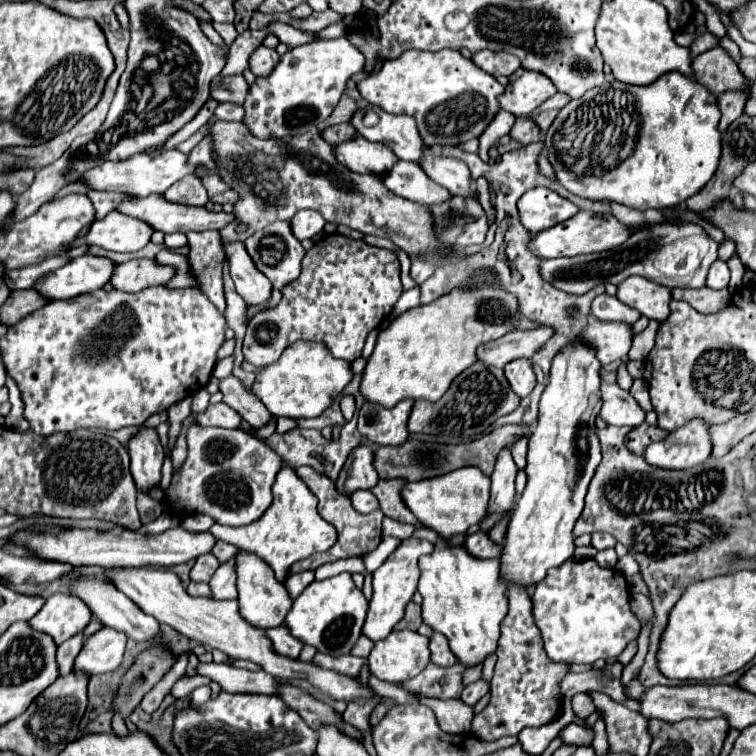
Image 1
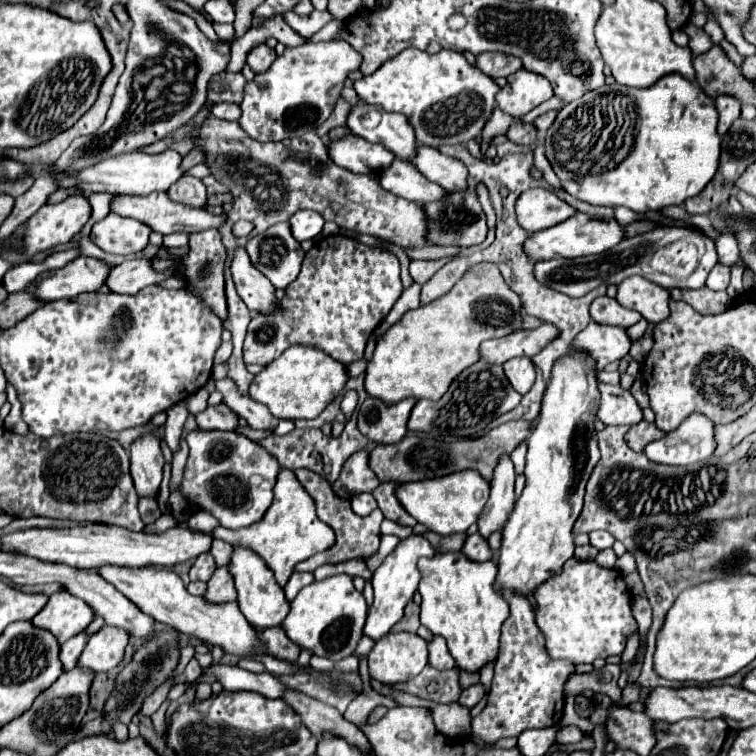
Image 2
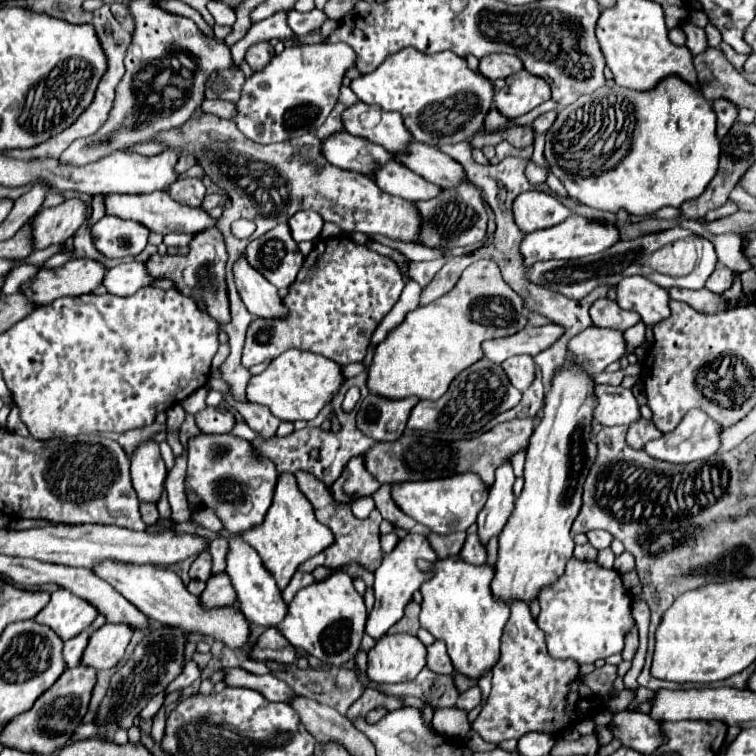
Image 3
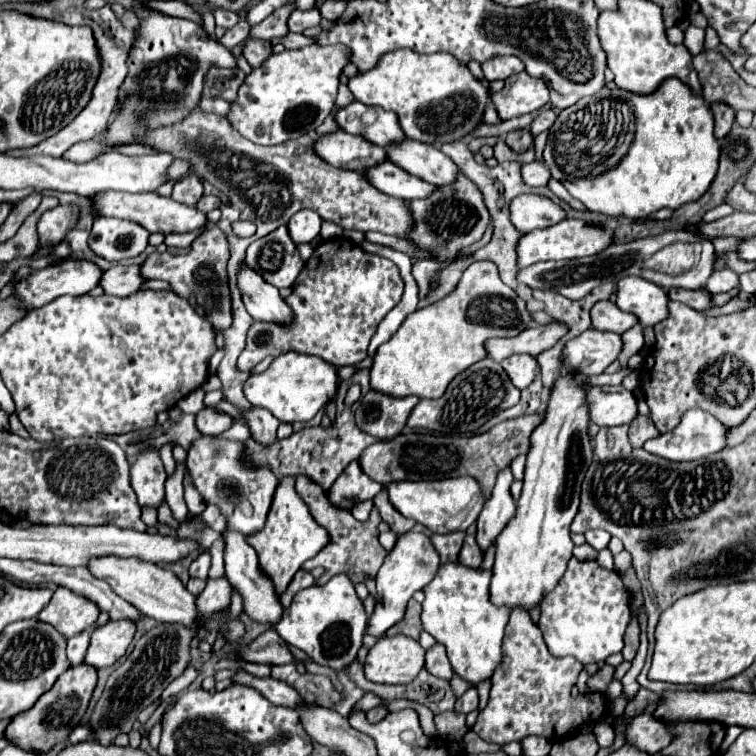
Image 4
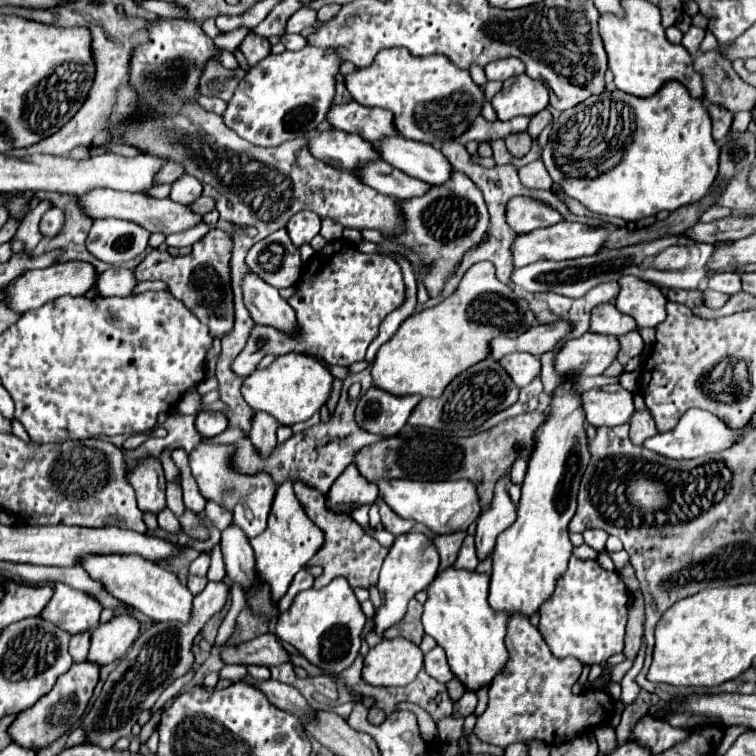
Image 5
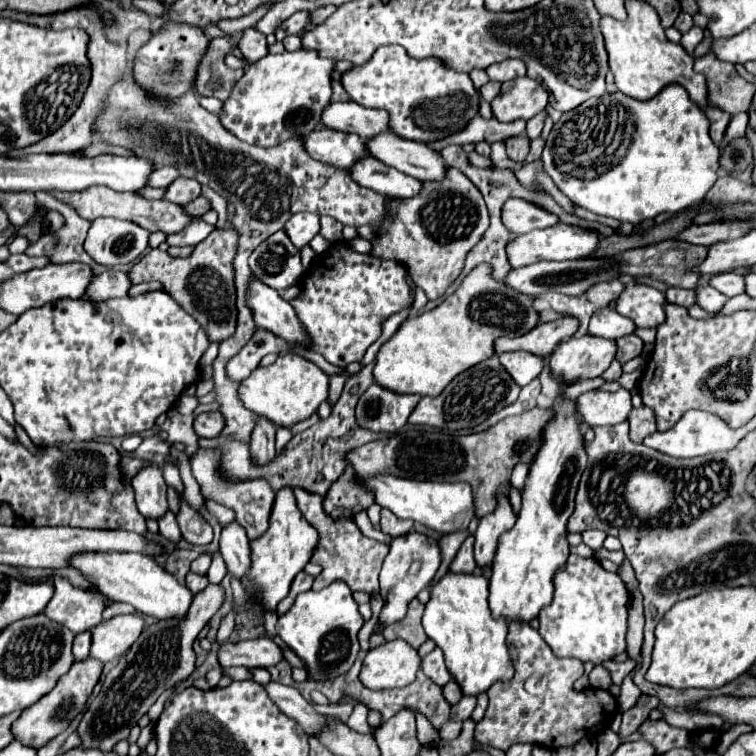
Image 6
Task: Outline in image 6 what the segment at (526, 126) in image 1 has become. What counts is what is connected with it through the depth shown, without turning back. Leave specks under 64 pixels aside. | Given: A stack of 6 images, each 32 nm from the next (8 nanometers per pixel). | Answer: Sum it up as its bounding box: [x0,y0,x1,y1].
[506,136,530,162]

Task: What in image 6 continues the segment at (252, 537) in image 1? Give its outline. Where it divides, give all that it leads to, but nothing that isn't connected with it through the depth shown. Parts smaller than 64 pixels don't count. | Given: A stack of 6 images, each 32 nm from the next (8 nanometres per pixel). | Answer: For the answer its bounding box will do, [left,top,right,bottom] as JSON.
[240,490,318,612]

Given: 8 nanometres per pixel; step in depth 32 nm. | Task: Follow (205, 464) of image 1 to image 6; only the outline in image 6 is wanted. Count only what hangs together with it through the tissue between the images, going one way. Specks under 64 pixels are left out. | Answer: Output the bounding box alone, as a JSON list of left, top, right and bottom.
[192,448,274,540]

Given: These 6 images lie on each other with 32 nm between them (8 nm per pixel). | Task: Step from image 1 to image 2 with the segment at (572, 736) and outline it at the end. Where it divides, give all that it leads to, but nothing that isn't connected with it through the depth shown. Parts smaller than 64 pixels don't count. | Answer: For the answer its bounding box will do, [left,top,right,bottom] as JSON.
[556,726,584,744]

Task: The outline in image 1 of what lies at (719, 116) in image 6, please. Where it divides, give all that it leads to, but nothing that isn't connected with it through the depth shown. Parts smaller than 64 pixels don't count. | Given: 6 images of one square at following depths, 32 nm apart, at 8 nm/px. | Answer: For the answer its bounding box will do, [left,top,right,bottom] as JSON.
[718,90,746,132]

